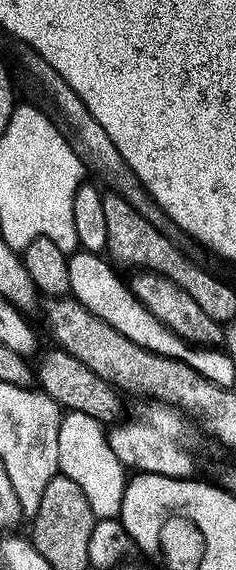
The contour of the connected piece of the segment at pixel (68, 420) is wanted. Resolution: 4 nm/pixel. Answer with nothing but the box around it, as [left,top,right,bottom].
[57,409,128,520]

